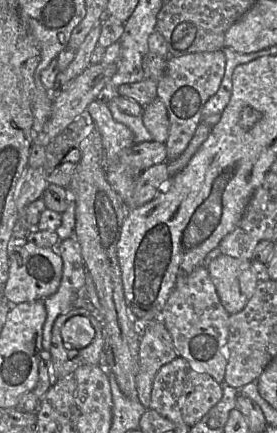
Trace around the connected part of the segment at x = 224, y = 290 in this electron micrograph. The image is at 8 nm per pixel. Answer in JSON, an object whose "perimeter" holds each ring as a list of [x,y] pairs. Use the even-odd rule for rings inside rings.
{"perimeter":[[[221,254],[210,262],[208,272],[225,310],[230,315],[243,310],[258,284],[251,260]]]}

